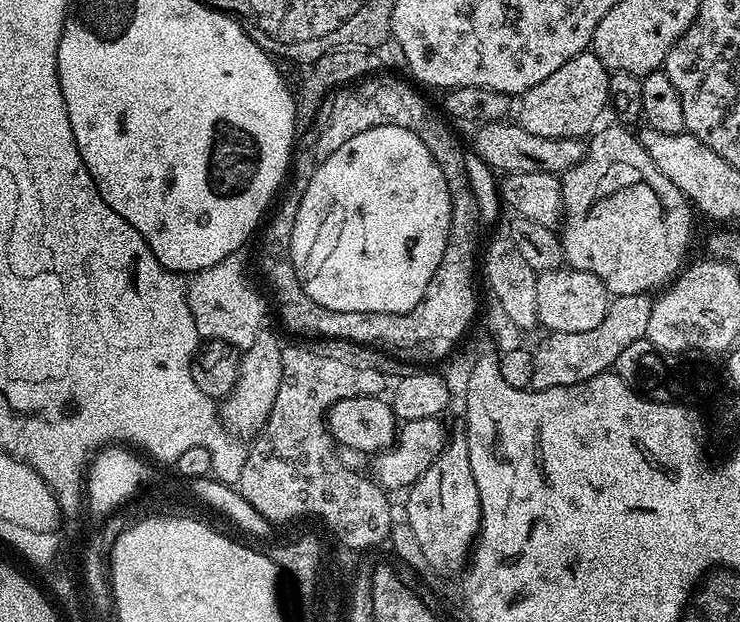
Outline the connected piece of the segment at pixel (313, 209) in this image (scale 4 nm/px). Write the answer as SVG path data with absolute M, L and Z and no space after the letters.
M374 126L374 130L362 130L362 134L350 138L350 142L345 142L339 150L334 150L330 158L317 163L314 178L310 178L310 186L306 186L306 194L302 194L302 202L298 202L298 215L294 218L294 234L290 238L288 256L298 274L298 282L302 282L302 290L306 290L306 294L314 302L318 302L318 306L339 312L402 314L414 310L414 306L422 302L430 282L434 279L434 270L438 270L438 266L444 261L446 246L450 238L451 221L450 190L446 186L444 172L438 166L434 154L426 150L426 142L422 142L418 134L402 126Z

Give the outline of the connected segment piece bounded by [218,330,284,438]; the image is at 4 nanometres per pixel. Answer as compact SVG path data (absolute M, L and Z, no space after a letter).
M265 330L254 338L250 347L243 349L238 370L238 382L234 382L234 390L225 396L219 405L220 419L224 427L237 437L251 437L260 431L268 420L270 410L274 406L274 398L278 398L278 382L282 382L282 354L284 348L280 340L271 330Z

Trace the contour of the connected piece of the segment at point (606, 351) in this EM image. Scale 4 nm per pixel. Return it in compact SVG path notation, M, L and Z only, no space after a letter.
M646 292L617 296L609 303L606 318L602 318L602 322L598 322L594 330L582 330L582 334L565 332L544 334L537 342L536 348L531 349L534 362L531 387L538 392L551 388L565 388L615 369L618 354L622 354L622 350L626 350L630 342L638 342L647 337L652 302L653 297Z

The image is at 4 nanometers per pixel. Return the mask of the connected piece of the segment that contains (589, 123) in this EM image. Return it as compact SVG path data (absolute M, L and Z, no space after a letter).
M590 50L579 52L574 58L570 58L570 62L566 62L566 66L562 66L562 70L554 70L554 74L550 74L550 78L546 78L546 82L538 82L538 86L534 86L529 92L524 93L519 101L521 104L518 123L526 130L530 130L530 134L538 134L542 138L587 137L597 127L596 119L609 107L609 75L608 69L602 66L602 62L593 52Z

